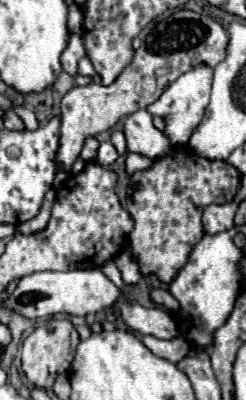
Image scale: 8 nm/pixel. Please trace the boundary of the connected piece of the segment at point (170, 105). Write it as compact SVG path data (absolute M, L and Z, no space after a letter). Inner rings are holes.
M196 65L196 69L180 75L162 95L156 103L152 103L148 107L148 113L158 115L166 121L166 135L170 139L170 143L174 147L182 147L188 145L190 133L194 131L194 127L202 121L204 111L208 107L210 101L210 87L212 87L212 73L214 69L208 65Z

